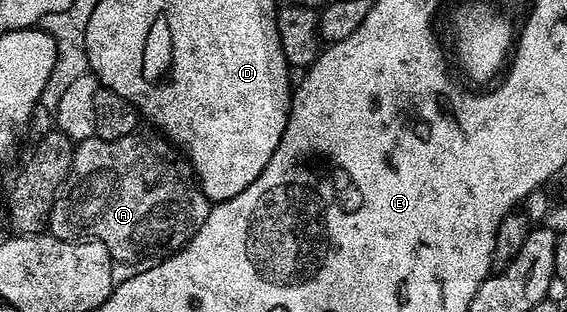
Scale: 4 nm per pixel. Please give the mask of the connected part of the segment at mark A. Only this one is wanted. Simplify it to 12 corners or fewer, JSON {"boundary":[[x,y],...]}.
{"boundary":[[139,130],[76,144],[49,235],[119,265],[180,251],[212,207]]}

